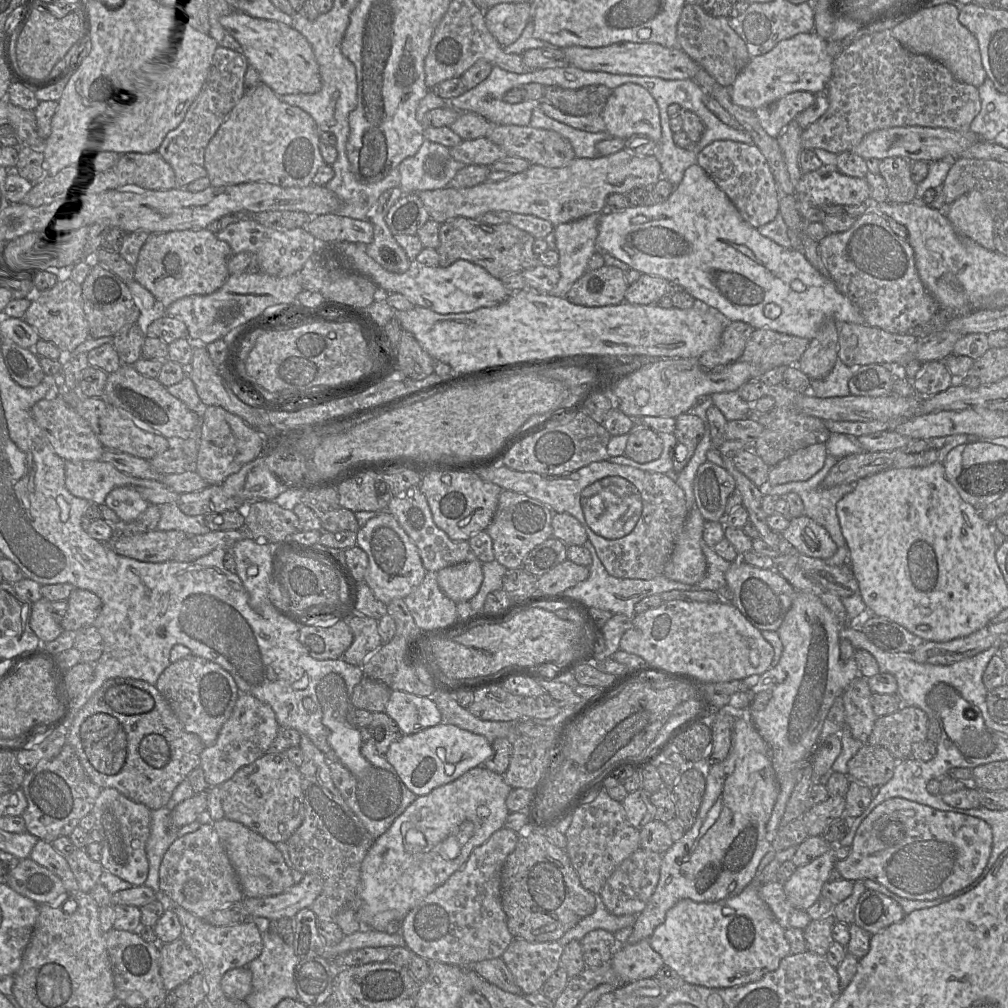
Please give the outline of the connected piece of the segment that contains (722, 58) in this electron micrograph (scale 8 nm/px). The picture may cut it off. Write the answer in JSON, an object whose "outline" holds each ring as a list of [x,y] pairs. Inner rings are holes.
{"outline":[[[685,4],[678,23],[677,40],[687,53],[716,82],[730,88],[750,60],[742,38],[729,26],[728,18],[708,15],[701,5]]]}

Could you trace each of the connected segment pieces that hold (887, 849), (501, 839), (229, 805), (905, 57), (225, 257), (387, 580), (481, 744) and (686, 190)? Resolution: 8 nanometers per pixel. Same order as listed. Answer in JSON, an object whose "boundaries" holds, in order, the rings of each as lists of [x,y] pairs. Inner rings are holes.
{"boundaries":[[[[901,797],[877,805],[859,826],[850,855],[836,861],[835,868],[842,879],[870,879],[907,899],[934,900],[971,884],[985,868],[992,851],[993,835],[984,820],[952,811],[940,811]]],[[[502,827],[471,852],[463,867],[455,871],[441,886],[422,899],[401,922],[406,947],[427,960],[462,968],[472,968],[482,960],[502,957],[512,940],[507,917],[501,904],[501,872],[508,855],[515,849],[518,833]]],[[[267,752],[219,786],[225,818],[239,822],[272,843],[286,842],[305,815],[302,777],[285,752]]],[[[891,30],[863,36],[843,49],[833,61],[832,75],[825,92],[829,107],[816,122],[803,130],[802,149],[823,149],[839,154],[852,150],[875,130],[898,126],[948,128],[966,132],[970,130],[971,122],[981,110],[978,87],[960,82],[939,61],[911,52],[892,35]]],[[[207,229],[150,234],[140,250],[134,279],[155,297],[158,311],[192,295],[210,295],[229,279],[228,262],[233,257],[230,245]]],[[[387,510],[386,511],[375,511],[375,512],[380,512],[379,515],[377,515],[376,517],[370,519],[364,527],[360,528],[359,531],[357,532],[357,545],[366,552],[367,556],[368,556],[368,560],[369,560],[369,566],[368,569],[366,571],[366,575],[364,578],[364,581],[369,585],[369,587],[372,589],[375,597],[382,601],[385,604],[390,603],[393,599],[395,598],[405,598],[408,594],[410,594],[412,592],[412,590],[418,586],[422,580],[424,579],[426,573],[428,571],[426,571],[423,563],[422,563],[422,559],[419,553],[419,550],[417,548],[417,546],[412,542],[412,540],[410,539],[410,537],[407,535],[407,533],[403,530],[403,528],[399,525],[399,523],[397,522],[397,520],[393,517],[392,514],[390,514]]],[[[441,722],[392,742],[384,755],[413,793],[423,796],[480,766],[492,755],[492,744],[484,736]]],[[[698,163],[689,166],[685,170],[683,179],[675,186],[674,191],[665,201],[649,206],[627,207],[618,212],[601,213],[596,246],[599,251],[610,253],[618,260],[627,264],[630,268],[639,271],[641,274],[662,277],[667,281],[679,284],[696,300],[700,300],[708,306],[719,310],[728,321],[742,321],[748,323],[754,329],[770,329],[779,333],[811,340],[817,335],[822,325],[828,319],[832,319],[837,323],[849,322],[860,325],[866,324],[859,309],[837,289],[831,278],[823,276],[811,265],[801,250],[782,247],[771,239],[761,235],[755,227],[747,223],[725,192],[717,186]]]]}

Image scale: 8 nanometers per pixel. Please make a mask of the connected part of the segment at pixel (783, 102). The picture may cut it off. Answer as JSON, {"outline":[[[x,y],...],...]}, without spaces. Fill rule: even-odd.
{"outline":[[[796,91],[761,106],[753,112],[765,132],[769,136],[777,138],[787,124],[810,107],[814,101],[814,94],[808,91]]]}

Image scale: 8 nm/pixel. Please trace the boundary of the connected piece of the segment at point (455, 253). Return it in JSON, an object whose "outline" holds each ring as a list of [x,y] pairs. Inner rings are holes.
{"outline":[[[456,217],[441,224],[439,238],[437,252],[441,267],[463,259],[481,266],[493,277],[502,279],[506,275],[521,273],[541,264],[532,248],[535,238],[510,223],[488,225],[479,220]]]}

